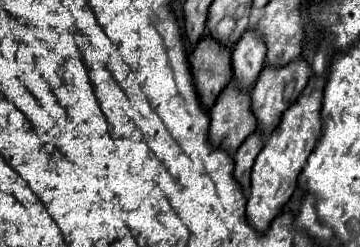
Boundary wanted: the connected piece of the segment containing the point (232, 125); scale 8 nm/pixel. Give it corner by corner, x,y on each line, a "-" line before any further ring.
230,82
222,90
216,104
210,108
210,118
210,142
232,150
232,154
258,126
250,108
248,90
242,90
236,82

